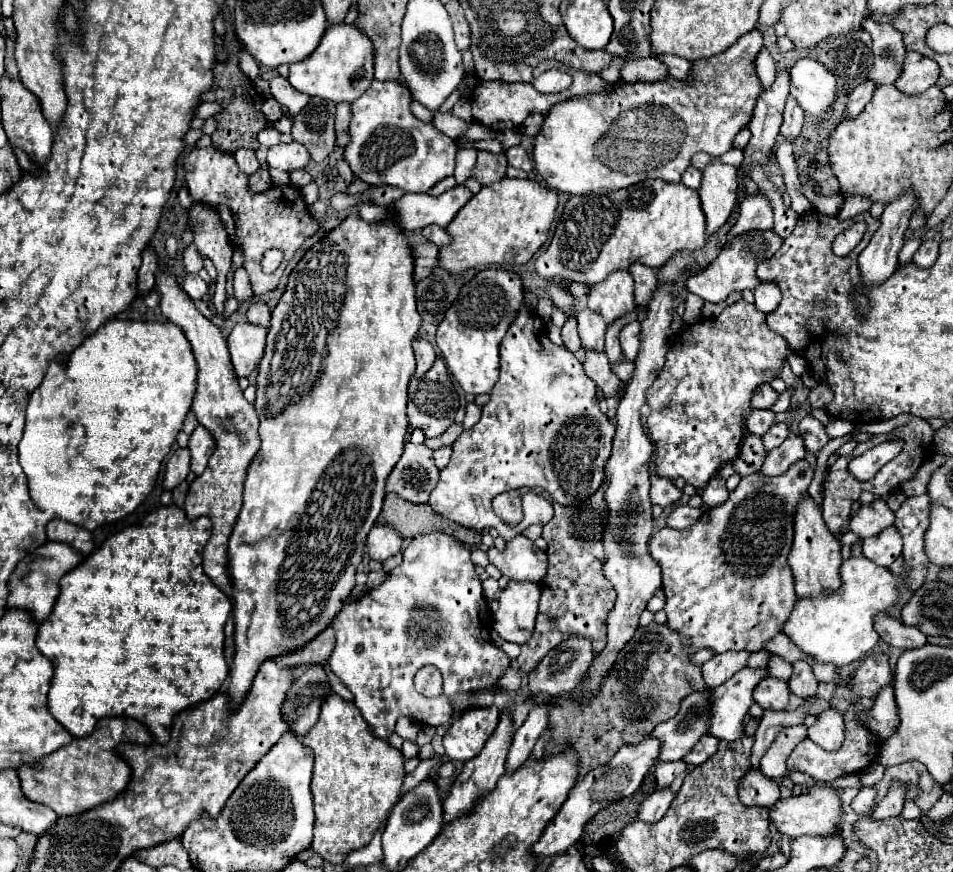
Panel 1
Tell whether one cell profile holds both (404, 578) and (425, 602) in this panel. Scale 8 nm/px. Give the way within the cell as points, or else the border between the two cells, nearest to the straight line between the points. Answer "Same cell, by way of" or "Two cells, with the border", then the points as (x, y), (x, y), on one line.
Same cell, by way of (415, 590)

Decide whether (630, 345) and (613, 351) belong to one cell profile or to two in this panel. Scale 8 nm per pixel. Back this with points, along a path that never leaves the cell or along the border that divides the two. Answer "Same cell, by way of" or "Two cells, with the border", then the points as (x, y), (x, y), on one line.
Two cells, with the border (627, 361), (620, 346), (619, 333), (626, 324), (629, 324), (635, 318)

